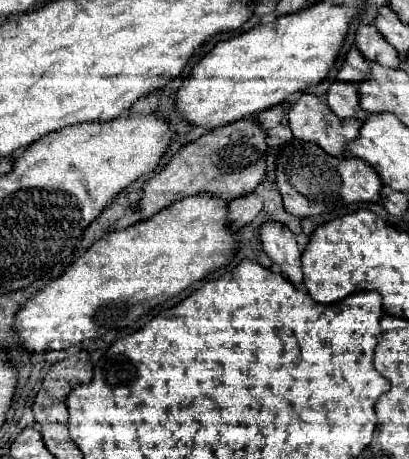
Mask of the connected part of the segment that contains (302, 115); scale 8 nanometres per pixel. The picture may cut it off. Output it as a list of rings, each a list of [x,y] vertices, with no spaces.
[[[303,93],[297,99],[297,103],[289,107],[287,119],[289,119],[289,127],[297,139],[317,143],[333,157],[345,155],[345,145],[359,135],[359,127],[361,127],[361,123],[357,119],[337,119],[337,115],[333,115],[333,111],[313,93]]]

